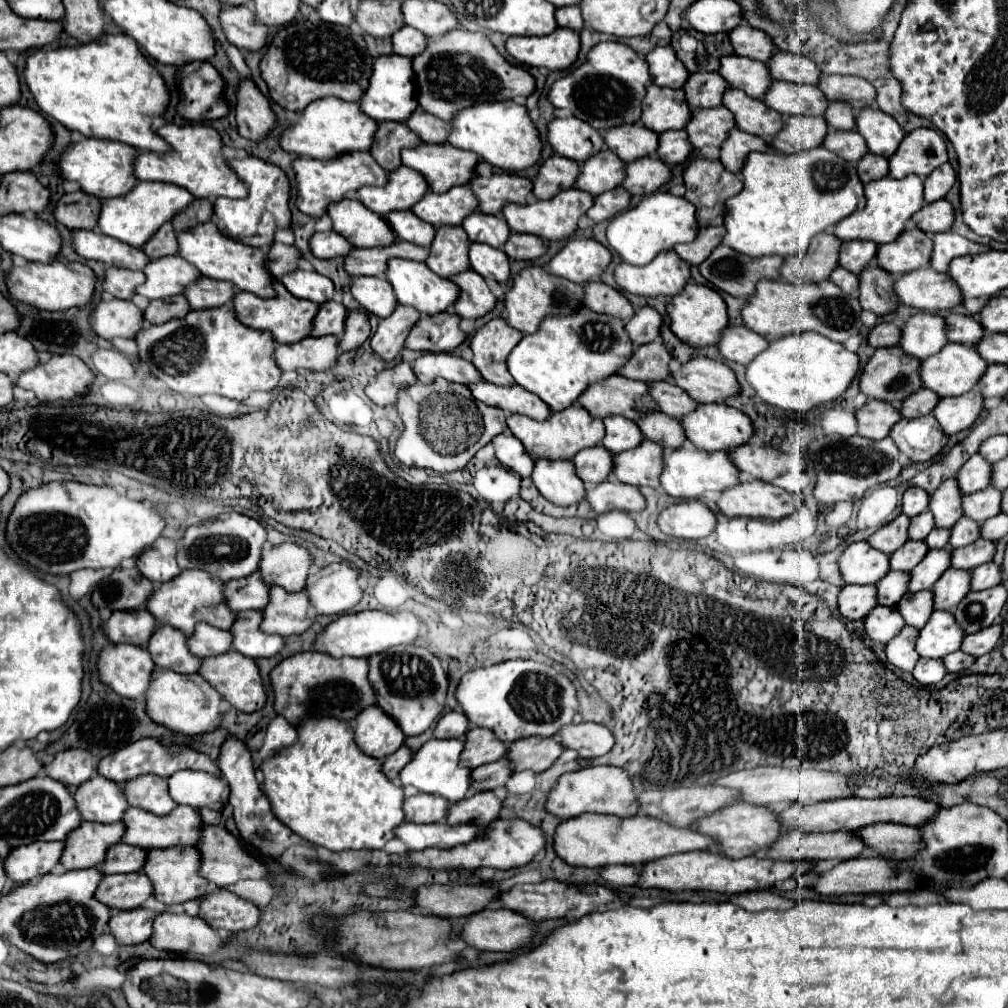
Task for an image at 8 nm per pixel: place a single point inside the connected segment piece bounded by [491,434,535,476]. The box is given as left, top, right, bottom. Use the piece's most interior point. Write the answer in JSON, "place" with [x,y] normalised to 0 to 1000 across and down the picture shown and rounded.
{"place":[504,445]}

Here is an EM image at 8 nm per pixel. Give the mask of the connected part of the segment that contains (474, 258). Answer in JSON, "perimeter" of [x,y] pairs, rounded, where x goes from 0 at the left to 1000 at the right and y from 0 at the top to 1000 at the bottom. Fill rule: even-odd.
{"perimeter":[[[467,242],[465,258],[467,258],[467,266],[479,276],[489,276],[495,282],[503,282],[507,276],[505,256],[499,248],[487,246],[483,242]]]}

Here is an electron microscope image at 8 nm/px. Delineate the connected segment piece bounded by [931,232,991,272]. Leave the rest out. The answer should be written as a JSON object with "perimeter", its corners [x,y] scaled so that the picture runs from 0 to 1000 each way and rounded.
{"perimeter":[[[936,230],[936,232],[928,232],[926,236],[928,246],[926,246],[926,254],[924,254],[924,264],[930,270],[938,270],[941,268],[941,260],[949,254],[959,254],[959,252],[973,252],[973,250],[981,250],[983,244],[977,242],[969,242],[959,238],[957,234],[949,234],[945,230]]]}

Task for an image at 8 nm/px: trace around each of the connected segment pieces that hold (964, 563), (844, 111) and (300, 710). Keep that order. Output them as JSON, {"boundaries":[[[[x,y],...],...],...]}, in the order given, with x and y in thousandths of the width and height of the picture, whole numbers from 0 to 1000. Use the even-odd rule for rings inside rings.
{"boundaries":[[[[971,534],[963,542],[947,544],[945,554],[943,554],[943,562],[945,563],[965,565],[965,563],[969,563],[969,562],[973,562],[977,558],[983,558],[985,552],[987,552],[987,546],[989,546],[989,540],[985,536]]],[[[822,101],[818,119],[828,129],[848,129],[848,111],[840,101]]],[[[299,647],[283,653],[269,665],[269,683],[273,688],[273,706],[291,720],[301,712],[338,712],[350,716],[352,710],[370,700],[372,687],[364,675],[364,655],[358,653],[330,653],[316,647]]]]}

